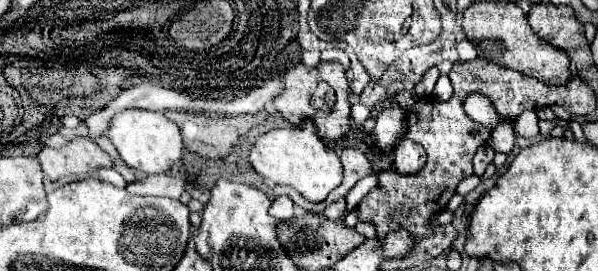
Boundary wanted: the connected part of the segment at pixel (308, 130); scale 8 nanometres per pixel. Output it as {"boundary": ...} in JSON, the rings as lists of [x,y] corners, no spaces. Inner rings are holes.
{"boundary":[[[304,121],[296,129],[274,129],[260,135],[250,151],[250,163],[256,173],[274,181],[276,185],[288,185],[312,203],[320,203],[332,189],[342,183],[342,163],[338,155],[324,145],[314,123]]]}

